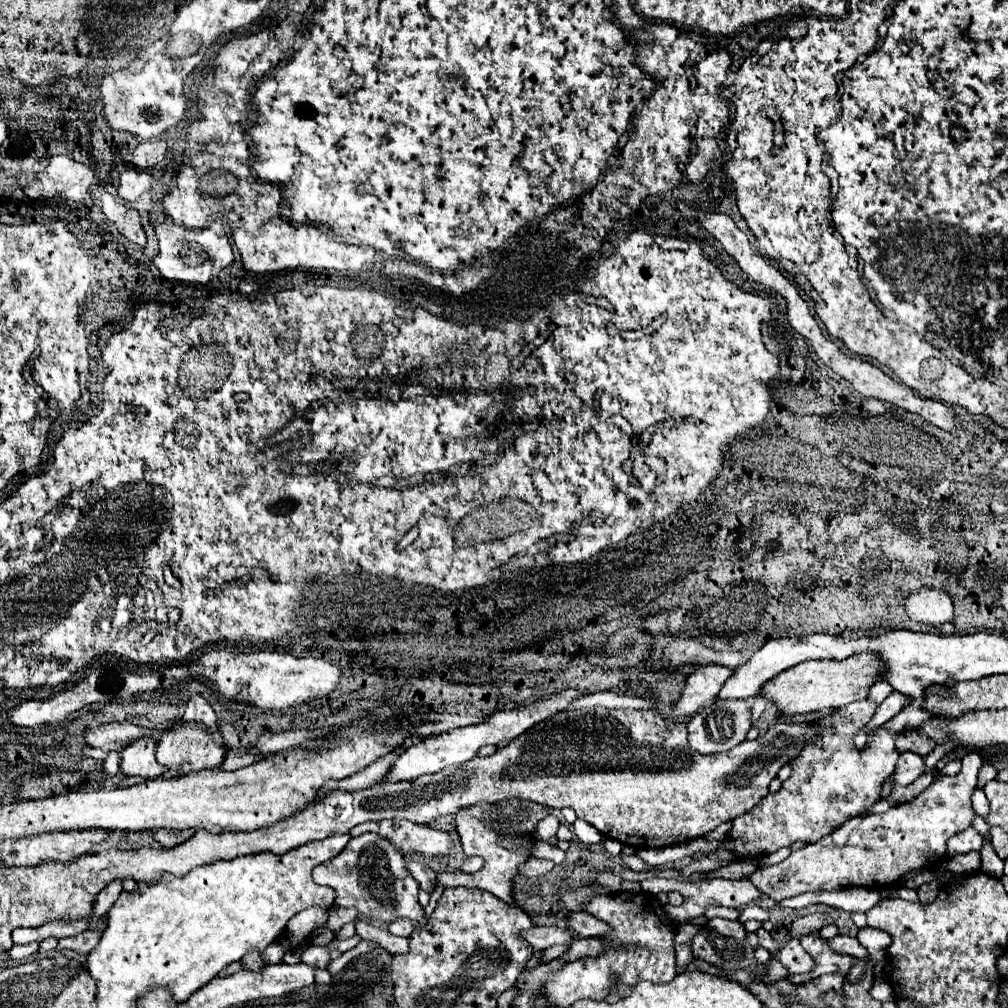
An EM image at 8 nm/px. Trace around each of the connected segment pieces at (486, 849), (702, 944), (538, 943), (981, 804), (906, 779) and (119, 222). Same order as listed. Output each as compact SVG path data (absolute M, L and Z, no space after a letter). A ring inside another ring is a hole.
M478 803L478 805L470 805L464 809L458 809L454 815L454 823L456 823L456 831L460 835L460 843L464 849L464 855L468 857L482 857L484 859L484 867L476 873L462 873L462 871L440 871L438 873L438 883L436 885L444 885L444 887L478 887L484 891L490 891L492 895L496 895L498 899L502 899L508 905L514 905L514 895L512 895L512 883L514 877L518 875L518 867L528 861L528 849L522 847L518 851L506 849L500 845L500 837L502 835L512 835L512 837L524 837L524 833L512 833L512 831L502 831L500 827L492 825L498 821L498 807L492 803Z
M708 919L692 939L692 955L716 967L732 971L736 967L754 967L754 947L746 941L746 931L740 921Z
M532 927L522 933L522 937L534 949L548 949L552 945L568 945L576 939L576 933L562 927Z
M976 789L974 791L974 795L972 795L972 807L974 807L976 815L980 815L980 817L986 817L986 813L990 811L988 799L986 799L986 795L984 795L982 789Z
M900 753L894 773L890 775L890 781L896 785L910 785L924 773L924 757L916 753Z
M106 191L102 193L100 201L102 201L104 215L118 227L118 231L128 241L134 241L134 243L138 243L138 245L144 247L146 245L146 235L144 235L138 211L136 209L128 209L124 205L124 201L118 201L118 197L114 197L114 195L106 193Z

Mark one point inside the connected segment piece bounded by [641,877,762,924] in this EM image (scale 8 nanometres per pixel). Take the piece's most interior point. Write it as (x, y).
(736, 894)

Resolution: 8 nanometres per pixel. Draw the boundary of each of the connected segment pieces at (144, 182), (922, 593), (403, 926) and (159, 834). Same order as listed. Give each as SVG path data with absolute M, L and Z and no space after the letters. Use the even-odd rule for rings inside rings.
M126 169L118 177L118 195L124 201L134 201L134 199L138 199L138 195L142 195L144 191L150 189L150 179L152 179L152 175L148 175L146 171Z
M922 587L920 591L910 593L904 601L904 609L910 619L930 627L940 627L942 623L948 623L954 617L950 595L934 587Z
M399 917L389 925L388 930L394 935L408 938L414 929L410 919Z
M156 829L154 831L154 839L162 845L162 847L176 847L180 843L184 843L186 839L192 837L192 829L184 829L184 831L172 831L172 829Z

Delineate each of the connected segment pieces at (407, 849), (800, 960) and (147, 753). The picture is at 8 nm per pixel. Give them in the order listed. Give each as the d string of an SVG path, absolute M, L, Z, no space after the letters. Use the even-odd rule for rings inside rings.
M390 819L380 823L362 823L360 827L354 827L350 835L362 835L366 831L376 831L378 835L384 835L396 847L400 847L406 855L412 855L412 851L420 851L424 855L438 855L448 853L452 839L444 831L430 829L426 825L418 825L406 819Z
M790 939L784 947L778 949L778 953L770 955L770 959L778 959L786 969L788 975L798 975L798 973L808 973L814 969L814 957L808 955L798 939Z
M140 737L128 747L120 751L122 763L120 769L126 777L142 777L142 779L156 779L166 771L166 767L158 765L156 761L156 739Z

